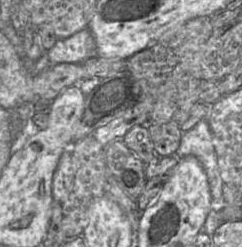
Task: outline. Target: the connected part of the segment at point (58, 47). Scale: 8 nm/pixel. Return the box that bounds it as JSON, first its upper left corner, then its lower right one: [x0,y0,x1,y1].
[47,28,96,64]

